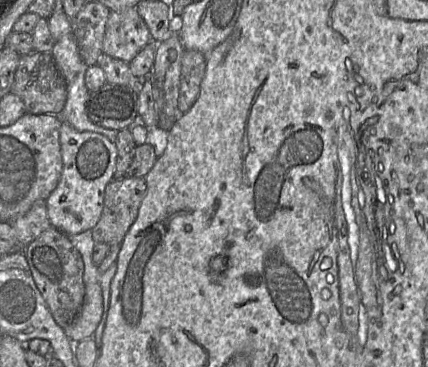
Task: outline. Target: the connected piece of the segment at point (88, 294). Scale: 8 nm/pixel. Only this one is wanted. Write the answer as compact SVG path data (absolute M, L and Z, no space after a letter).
M99 283L85 284L84 303L79 315L67 328L63 328L72 342L93 338L103 312L103 295Z

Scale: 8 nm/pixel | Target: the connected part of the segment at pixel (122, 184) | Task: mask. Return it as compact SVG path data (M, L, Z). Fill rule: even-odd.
M130 176L114 178L106 186L102 215L91 230L95 243L122 243L137 218L146 189L145 178Z

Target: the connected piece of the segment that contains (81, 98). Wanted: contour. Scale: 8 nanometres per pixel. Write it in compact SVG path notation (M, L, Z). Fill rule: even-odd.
M83 61L73 81L67 83L67 100L60 117L78 131L97 132L115 142L118 130L100 126L88 117L86 102L89 90L85 85L85 74L88 67Z

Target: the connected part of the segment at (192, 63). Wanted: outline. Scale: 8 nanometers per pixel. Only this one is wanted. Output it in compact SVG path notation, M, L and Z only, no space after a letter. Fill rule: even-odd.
M184 50L178 98L180 115L186 113L198 98L200 84L205 75L206 62L203 53L196 50Z

